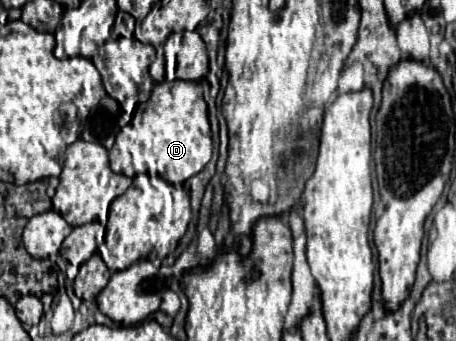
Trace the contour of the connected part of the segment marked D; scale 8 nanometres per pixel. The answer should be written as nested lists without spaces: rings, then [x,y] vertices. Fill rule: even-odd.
[[[180,79],[160,82],[154,90],[152,88],[150,100],[148,98],[148,102],[142,103],[146,104],[136,104],[134,110],[122,108],[124,114],[118,121],[121,129],[109,150],[110,168],[129,178],[140,173],[157,173],[162,178],[150,176],[154,188],[160,188],[160,182],[170,182],[174,186],[184,184],[188,178],[198,174],[212,156],[208,108],[198,82]]]

